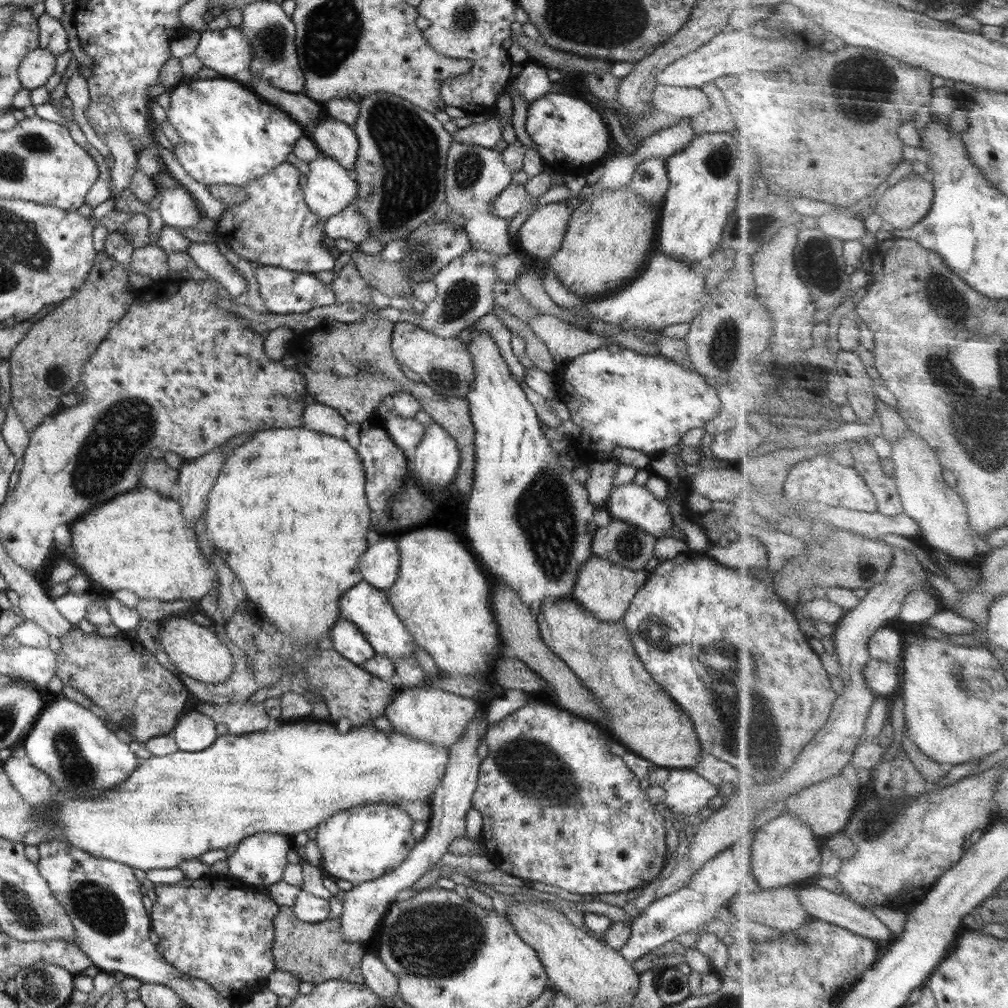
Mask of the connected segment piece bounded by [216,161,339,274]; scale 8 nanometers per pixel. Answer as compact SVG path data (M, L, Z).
M286 161L242 187L246 199L230 207L224 203L225 211L217 221L217 236L253 265L277 266L312 274L321 270L337 271L339 267L334 256L322 241L321 218L308 208L298 179L298 168Z

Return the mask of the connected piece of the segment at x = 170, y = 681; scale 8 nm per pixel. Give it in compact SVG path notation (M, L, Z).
M76 625L60 640L63 647L57 653L56 676L103 708L117 733L128 742L145 743L172 732L180 714L186 710L189 690L176 675L157 662L154 653L148 652L136 639L84 633Z

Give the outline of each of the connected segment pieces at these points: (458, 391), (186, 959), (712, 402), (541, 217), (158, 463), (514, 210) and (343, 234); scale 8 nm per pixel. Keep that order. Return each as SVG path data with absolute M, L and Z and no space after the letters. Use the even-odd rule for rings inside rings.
M411 322L393 323L391 349L396 360L421 376L422 383L443 396L465 399L475 379L472 353L460 338L442 338L413 325Z
M212 875L202 879L184 878L176 885L154 884L154 890L157 900L150 914L152 931L160 937L164 958L182 973L207 982L220 996L240 1005L276 969L272 954L273 919L279 912L279 906L271 900L267 892L259 893L250 887L236 884L232 878Z
M608 343L607 345L599 346L596 350L584 352L584 354L580 354L580 356L577 356L571 361L568 361L564 365L560 366L559 372L560 379L557 382L559 386L557 398L560 402L564 402L564 405L568 407L570 420L572 420L572 422L581 429L581 434L579 436L573 436L570 438L570 448L576 452L576 455L580 458L580 460L584 460L584 463L586 462L586 466L588 466L591 462L594 462L594 460L598 460L598 454L613 454L616 447L625 447L637 450L643 452L645 455L670 449L674 445L679 444L681 437L683 437L689 430L695 428L702 429L717 416L720 416L729 410L728 395L721 389L718 389L708 383L701 374L698 374L692 369L684 368L681 364L666 358L662 354L642 354L633 351L632 349L626 349L618 345L618 343Z
M564 202L540 205L519 229L519 248L534 258L550 258L560 250L572 213Z
M151 457L139 477L138 487L154 489L164 497L171 497L175 494L177 476L178 469L168 466L164 459Z
M511 184L491 204L492 214L498 218L514 218L516 214L532 208L537 198L532 198L523 184Z
M351 204L342 212L327 218L324 232L328 238L350 240L360 244L369 236L369 224L366 217L358 212L358 209Z

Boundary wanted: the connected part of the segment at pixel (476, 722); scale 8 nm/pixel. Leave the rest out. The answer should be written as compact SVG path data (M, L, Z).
M478 713L478 716L466 725L460 738L449 746L449 761L444 776L429 801L431 815L427 821L427 831L424 838L414 845L406 861L390 873L378 879L354 885L352 890L343 893L344 903L342 916L339 919L344 942L364 944L377 936L381 922L395 901L396 895L404 889L411 888L425 873L434 868L442 855L448 852L453 840L466 836L466 813L470 810L477 787L479 768L483 764L483 759L479 757L478 745L485 740L485 734L490 725L487 714Z

